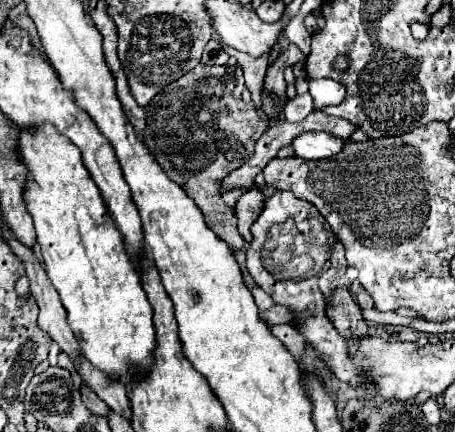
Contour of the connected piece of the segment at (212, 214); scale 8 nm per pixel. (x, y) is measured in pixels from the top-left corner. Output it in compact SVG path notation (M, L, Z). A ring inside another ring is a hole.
M199 62L145 106L147 124L143 132L145 146L159 166L195 200L207 226L225 240L233 252L243 248L243 238L237 232L233 208L221 198L221 180L249 160L255 142L267 130L255 104L251 106L243 100L235 100L235 84L237 80L233 72L229 72L229 66Z

